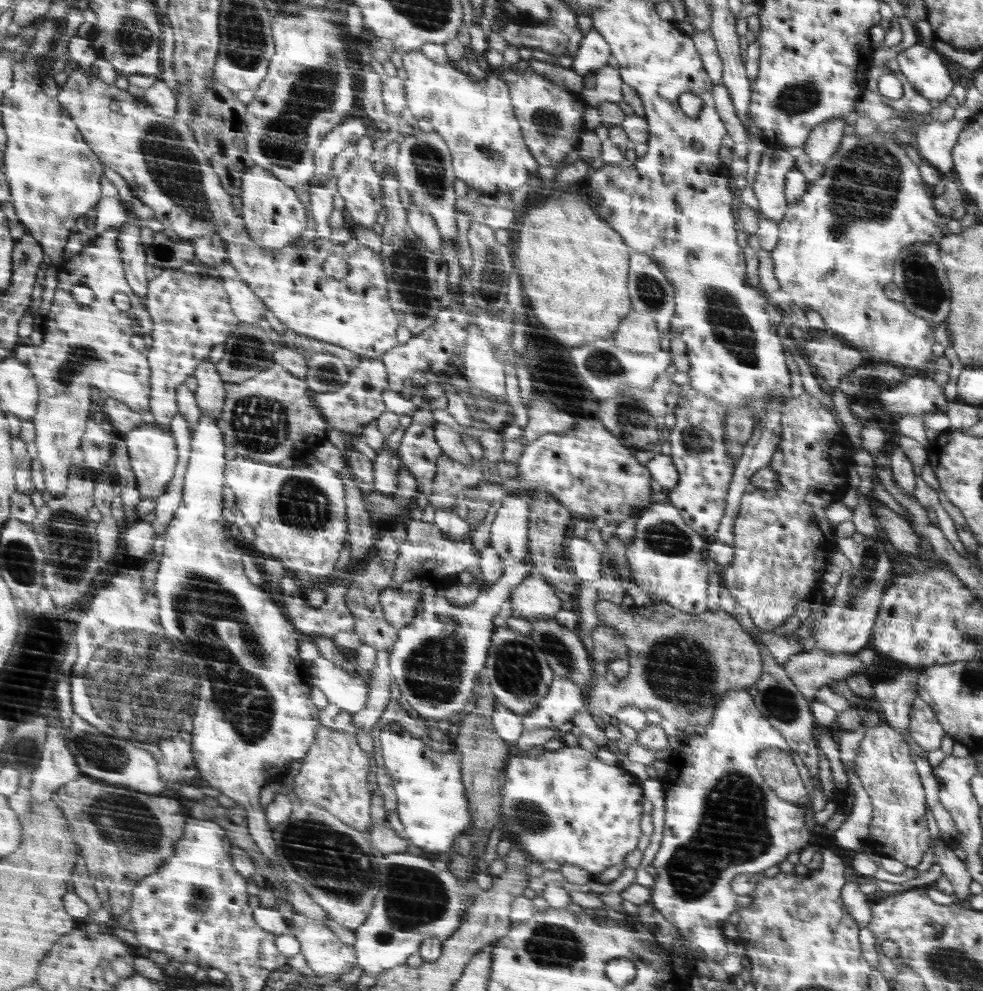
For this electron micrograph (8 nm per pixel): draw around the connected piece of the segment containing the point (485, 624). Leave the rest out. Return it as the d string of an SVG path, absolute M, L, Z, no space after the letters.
M529 555L522 561L522 564L505 566L500 580L486 590L486 595L479 595L476 601L467 607L450 604L441 588L422 590L422 613L405 626L404 630L399 630L397 643L394 644L392 653L389 654L392 676L401 692L401 701L409 710L429 722L436 722L436 720L450 720L450 716L464 709L464 704L468 702L472 694L475 678L481 675L481 670L485 667L490 642L496 630L494 616L499 614L502 604L509 600L512 588L530 576L532 569L533 564L530 562Z

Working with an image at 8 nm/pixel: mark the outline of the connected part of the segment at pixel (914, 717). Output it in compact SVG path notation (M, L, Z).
M917 696L910 712L910 735L917 746L926 752L940 749L945 738L943 727L938 724L937 714L930 705Z

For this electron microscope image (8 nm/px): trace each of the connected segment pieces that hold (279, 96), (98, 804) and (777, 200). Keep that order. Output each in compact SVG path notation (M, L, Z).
M326 4L325 7L318 10L310 7L310 10L306 10L306 12L298 12L298 16L286 16L286 14L282 14L282 16L272 18L271 34L276 50L268 62L269 65L266 76L262 84L258 87L258 90L256 90L254 100L246 106L246 128L250 128L250 136L248 136L248 138L250 138L250 158L254 160L256 166L260 166L260 168L276 176L278 180L281 180L286 186L290 186L293 189L310 184L310 179L314 177L315 171L314 150L318 148L322 138L325 138L328 132L334 129L334 126L338 126L338 124L344 120L344 116L354 108L354 100L356 100L356 98L354 98L354 90L352 90L352 84L354 84L354 82L352 82L352 74L350 74L348 64L346 64L346 60L348 60L346 42L344 42L344 38L342 38L340 26L338 26L336 22L332 24L331 16L333 16L333 10L329 4Z
M83 774L78 780L66 784L53 796L53 801L66 813L76 834L76 842L83 849L92 876L106 882L110 888L112 914L129 912L133 907L136 887L148 875L153 875L164 866L168 858L176 854L176 844L186 836L189 817L184 816L184 806L176 798L169 796L152 796L136 788L127 786L110 786L105 781Z
M767 147L762 153L756 179L752 184L762 218L779 223L787 211L785 199L786 174L796 159L788 151Z

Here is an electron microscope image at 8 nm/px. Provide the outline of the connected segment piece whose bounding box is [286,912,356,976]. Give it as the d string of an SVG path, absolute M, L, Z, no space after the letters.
M296 912L286 921L289 923L288 933L300 942L300 954L315 974L348 974L354 968L354 952L344 946L322 921Z

